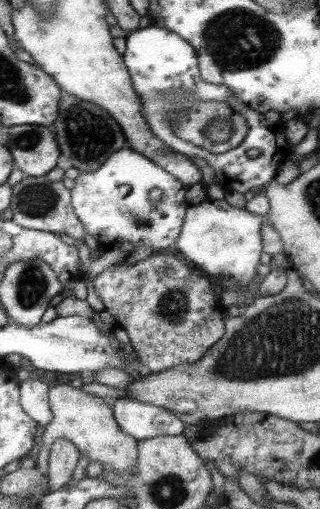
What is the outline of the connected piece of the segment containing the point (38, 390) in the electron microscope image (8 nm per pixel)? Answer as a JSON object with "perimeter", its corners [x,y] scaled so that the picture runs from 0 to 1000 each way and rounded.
{"perimeter":[[[100,741],[66,752],[66,792],[78,807],[100,819],[109,831],[134,845],[166,823],[153,796],[156,760],[131,749],[113,749]]]}

